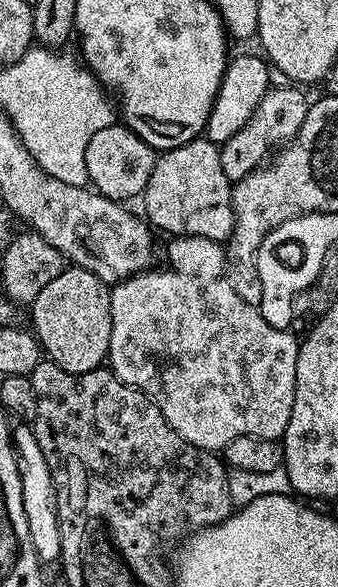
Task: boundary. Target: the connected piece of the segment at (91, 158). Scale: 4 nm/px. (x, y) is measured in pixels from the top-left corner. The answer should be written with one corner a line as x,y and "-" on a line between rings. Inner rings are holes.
115,123
100,128
85,147
85,171
91,186
106,198
119,203
129,202
128,199
139,198
146,189
151,178
152,167
158,155
150,144
140,139
125,124

